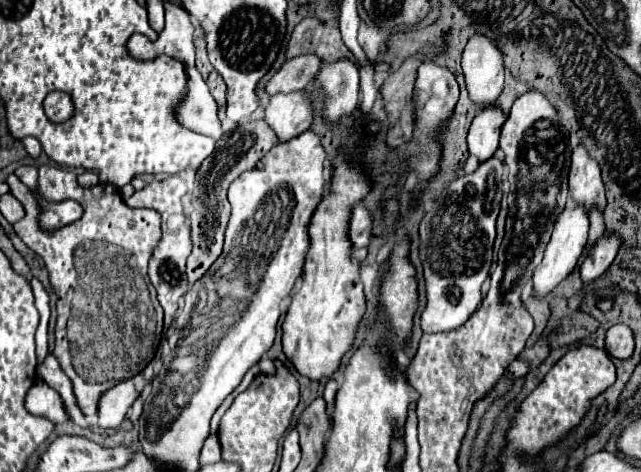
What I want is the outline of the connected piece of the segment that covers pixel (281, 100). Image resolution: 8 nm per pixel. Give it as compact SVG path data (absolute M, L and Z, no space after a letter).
M290 93L270 99L264 121L274 129L278 143L286 143L306 131L314 115L314 107L306 93Z

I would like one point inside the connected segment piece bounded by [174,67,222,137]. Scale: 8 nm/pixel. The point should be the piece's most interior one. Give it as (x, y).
(197, 111)

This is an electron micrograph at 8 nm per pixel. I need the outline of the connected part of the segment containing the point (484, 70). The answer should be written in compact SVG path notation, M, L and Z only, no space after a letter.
M472 37L462 55L462 71L470 101L486 109L494 105L504 87L502 55L488 37Z

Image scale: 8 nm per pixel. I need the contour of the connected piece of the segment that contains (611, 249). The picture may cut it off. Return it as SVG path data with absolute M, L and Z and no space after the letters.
M604 235L604 237L590 249L586 261L580 265L580 277L582 277L584 285L592 283L592 281L598 279L602 273L606 273L606 269L608 269L610 263L614 261L618 249L620 249L620 237L616 237L616 235Z

